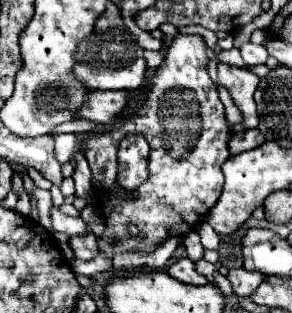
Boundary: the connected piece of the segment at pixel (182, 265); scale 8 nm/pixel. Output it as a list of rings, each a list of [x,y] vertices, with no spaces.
[[[189,258],[177,260],[175,264],[169,266],[167,272],[169,272],[175,280],[179,280],[179,282],[183,282],[183,284],[201,286],[201,284],[207,284],[207,282],[209,282],[205,276],[201,276],[201,274],[195,270],[195,262],[191,262]]]

